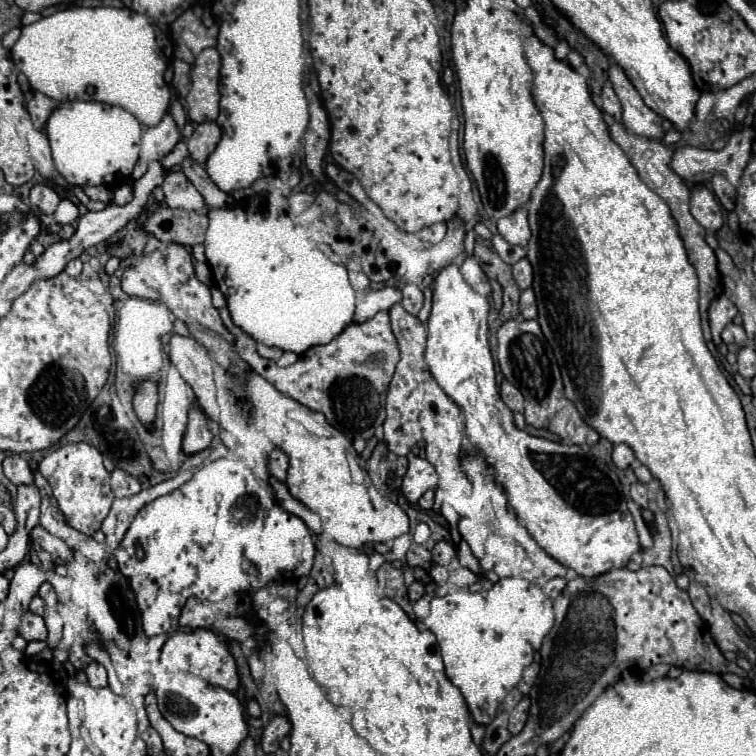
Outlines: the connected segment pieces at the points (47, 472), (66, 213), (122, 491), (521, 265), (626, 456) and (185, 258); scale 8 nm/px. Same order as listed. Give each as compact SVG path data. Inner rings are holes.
M85 442L59 446L55 452L51 452L47 458L39 462L39 472L51 484L53 496L57 498L57 504L67 524L87 536L93 536L99 530L101 522L105 520L115 500L111 486L109 486L109 472L103 466L103 458L99 450Z
M61 200L61 204L57 206L57 210L55 210L55 214L53 214L53 218L55 218L55 222L59 224L59 226L63 226L63 224L73 224L75 220L77 220L77 216L79 216L79 210L77 210L77 206L73 204L73 200Z
M115 468L111 472L111 486L113 486L115 496L133 496L133 494L137 494L141 490L139 482L121 468Z
M527 258L519 260L517 264L513 264L513 278L515 278L515 282L517 282L517 286L521 290L525 290L525 288L531 286L531 282L533 282L533 270L531 270L531 264L529 264Z
M617 444L613 450L613 462L617 464L617 468L627 468L631 462L635 460L633 450L627 444Z
M167 244L165 262L167 262L169 276L175 282L183 282L183 280L189 280L193 276L193 258L187 252L185 246L181 246L181 244Z

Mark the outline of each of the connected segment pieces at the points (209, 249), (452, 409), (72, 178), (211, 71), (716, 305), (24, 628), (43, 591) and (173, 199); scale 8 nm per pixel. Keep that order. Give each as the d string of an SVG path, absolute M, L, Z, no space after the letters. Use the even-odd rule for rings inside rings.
M255 206L213 208L207 212L209 228L205 232L205 258L211 266L213 278L225 296L231 320L255 342L261 342L283 352L305 354L313 346L329 344L351 322L355 312L355 290L349 282L347 268L331 262L307 236L305 228L295 224L287 214L271 214Z
M395 304L389 310L393 334L397 338L401 360L397 364L395 376L391 380L389 392L387 392L387 418L383 424L383 440L387 442L389 450L397 456L405 456L415 442L425 440L427 442L427 460L437 468L439 478L465 482L465 476L459 472L459 456L461 456L461 438L465 430L461 408L439 388L435 378L431 376L427 364L425 364L425 338L427 330L425 326L405 312L401 304Z
M61 102L45 124L45 134L53 152L55 168L73 186L115 186L129 180L139 160L141 124L139 120L111 104L103 102Z
M205 48L191 70L191 90L187 94L187 116L201 124L219 114L219 68L221 58L215 48Z
M721 294L719 298L715 298L709 306L709 326L711 326L711 334L713 334L713 342L721 344L721 330L737 316L737 308L735 304Z
M23 612L21 614L21 624L19 624L19 636L23 636L27 642L31 640L45 640L47 638L47 630L45 630L45 622L41 616L33 614L33 612Z
M45 582L41 588L39 588L39 596L43 598L43 602L45 602L45 606L47 608L55 608L57 606L57 594L55 594L55 590L53 590L53 586L49 584L49 582Z
M169 172L163 180L165 204L169 208L183 208L183 210L203 210L205 200L197 192L197 188L183 176L183 172Z

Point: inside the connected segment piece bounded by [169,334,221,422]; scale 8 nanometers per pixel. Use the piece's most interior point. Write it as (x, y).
(192, 360)

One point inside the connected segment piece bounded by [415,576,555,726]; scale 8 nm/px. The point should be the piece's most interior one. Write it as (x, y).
(487, 639)

